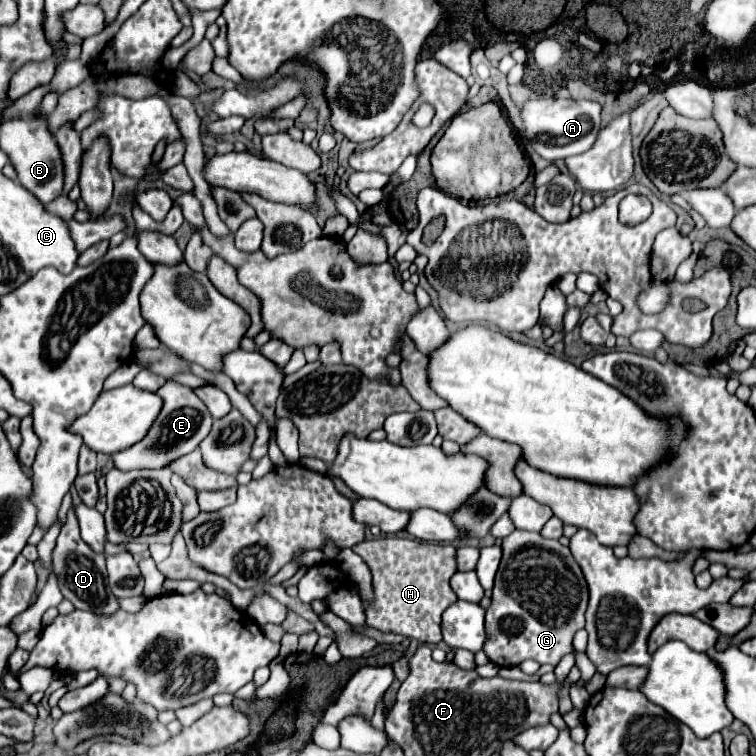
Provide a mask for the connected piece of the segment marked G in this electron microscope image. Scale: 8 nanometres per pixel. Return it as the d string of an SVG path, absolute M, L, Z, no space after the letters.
M515 529L503 539L503 559L495 575L493 603L485 615L485 653L499 667L513 667L525 659L557 665L573 645L573 635L585 625L587 581L569 547L539 533Z

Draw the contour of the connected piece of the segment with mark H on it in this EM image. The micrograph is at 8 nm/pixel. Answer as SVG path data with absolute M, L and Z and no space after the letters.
M379 537L373 541L361 541L353 551L361 555L373 575L375 599L371 603L363 601L365 623L379 631L391 631L423 643L439 643L441 615L457 601L457 595L449 585L449 579L457 571L455 547L415 539Z

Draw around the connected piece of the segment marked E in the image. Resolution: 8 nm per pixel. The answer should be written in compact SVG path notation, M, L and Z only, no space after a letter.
M167 381L159 391L163 399L163 411L155 419L155 425L147 431L143 441L131 445L131 449L123 449L121 453L113 453L113 465L119 471L133 471L133 469L163 469L171 461L191 453L211 431L211 413L203 405L203 401L193 393L191 387L179 385L175 381Z

